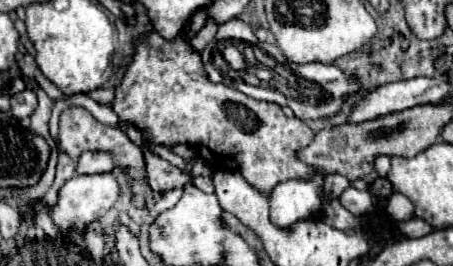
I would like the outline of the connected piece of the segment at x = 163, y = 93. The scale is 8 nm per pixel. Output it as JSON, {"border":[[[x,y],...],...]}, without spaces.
{"border":[[[151,32],[139,46],[133,56],[131,66],[127,68],[121,86],[115,90],[113,110],[119,116],[119,120],[131,122],[137,128],[145,130],[149,140],[153,144],[161,144],[167,148],[173,148],[175,144],[189,144],[195,148],[201,160],[209,168],[217,170],[237,170],[241,176],[253,186],[259,188],[263,194],[271,194],[271,188],[279,182],[287,180],[311,180],[315,176],[315,168],[309,164],[303,164],[299,160],[299,148],[305,148],[313,140],[313,130],[299,118],[287,118],[279,104],[273,102],[259,102],[243,92],[223,86],[223,84],[211,84],[207,80],[205,70],[201,68],[201,56],[189,48],[189,44],[183,40],[183,36],[175,40],[165,40],[157,32]]]}

